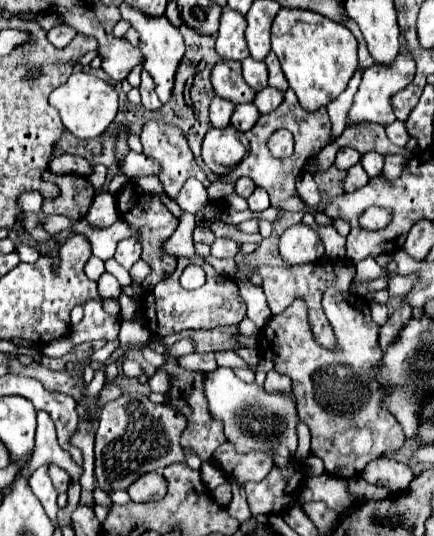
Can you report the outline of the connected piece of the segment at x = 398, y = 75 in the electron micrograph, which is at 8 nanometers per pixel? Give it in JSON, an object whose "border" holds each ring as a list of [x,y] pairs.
{"border":[[[400,52],[398,60],[394,60],[394,64],[390,64],[390,68],[382,68],[382,64],[372,64],[364,70],[362,74],[362,82],[358,88],[358,94],[354,96],[354,104],[348,112],[348,124],[356,124],[356,122],[378,122],[382,126],[388,126],[394,122],[394,108],[392,108],[392,96],[396,92],[400,92],[402,88],[406,88],[412,78],[414,78],[414,56],[410,56],[410,52]]]}

